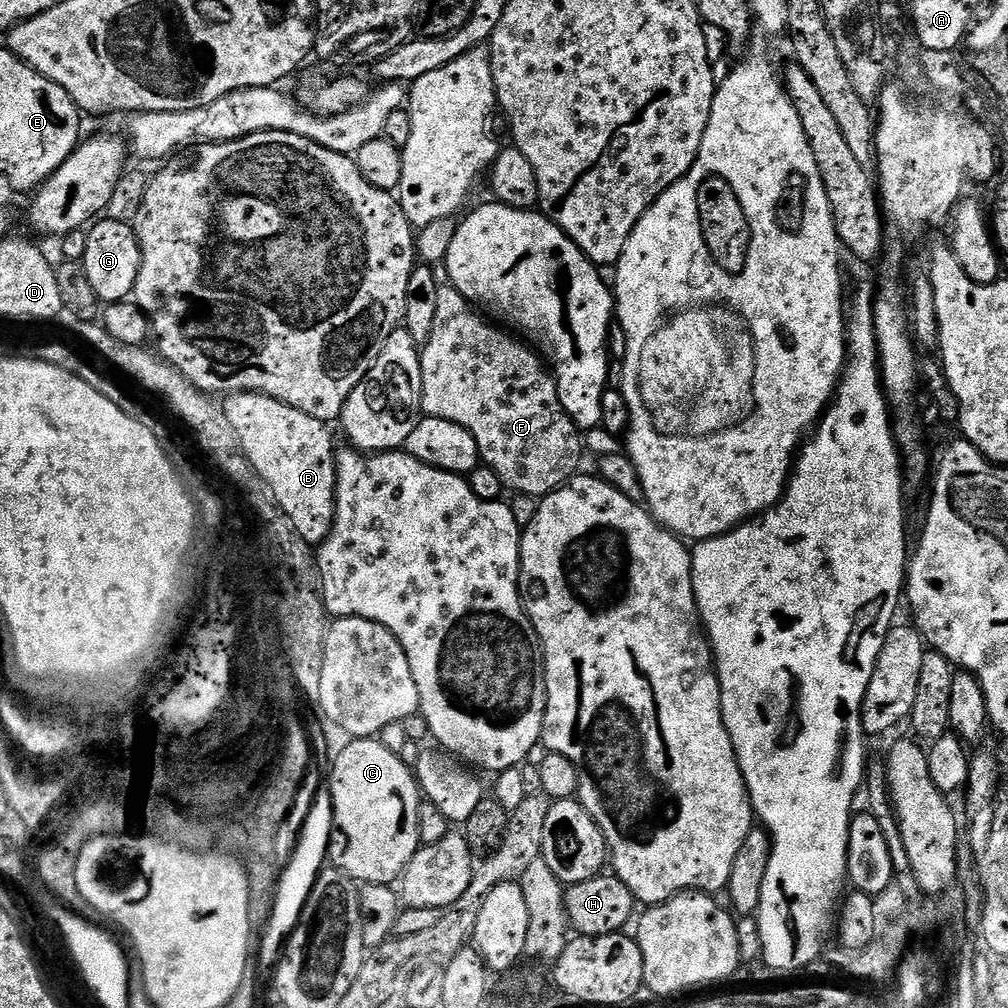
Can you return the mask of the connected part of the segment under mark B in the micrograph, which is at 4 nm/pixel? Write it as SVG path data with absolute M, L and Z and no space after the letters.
M237 392L227 397L222 407L250 466L263 478L276 505L294 522L294 530L310 545L323 544L336 513L337 449L332 448L331 427L257 392Z

